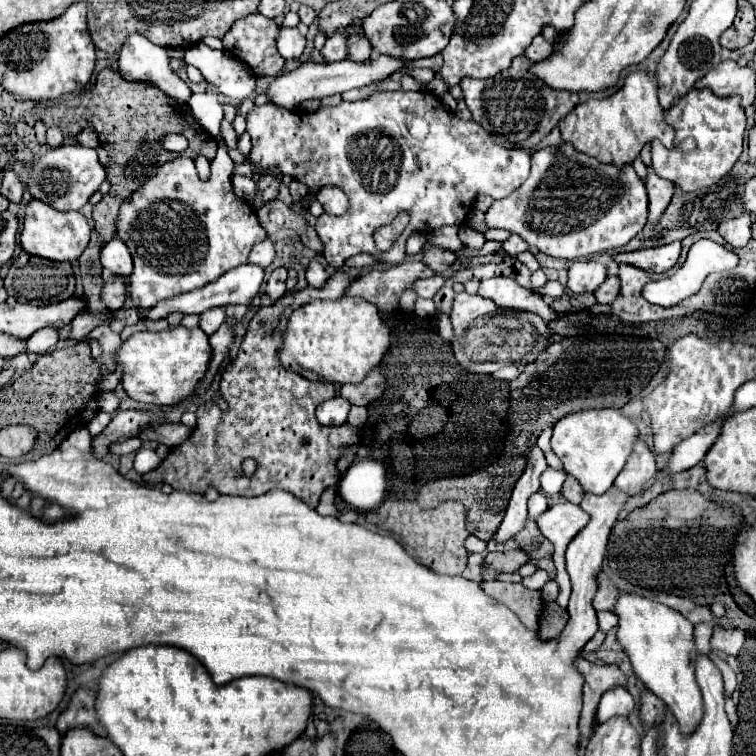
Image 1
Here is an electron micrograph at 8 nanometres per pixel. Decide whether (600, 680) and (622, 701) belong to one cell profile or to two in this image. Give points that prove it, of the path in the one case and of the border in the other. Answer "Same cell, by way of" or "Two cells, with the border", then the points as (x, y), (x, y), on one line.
Two cells, with the border (596, 717), (597, 709), (602, 694), (604, 694), (606, 690), (615, 688), (616, 686), (627, 687)

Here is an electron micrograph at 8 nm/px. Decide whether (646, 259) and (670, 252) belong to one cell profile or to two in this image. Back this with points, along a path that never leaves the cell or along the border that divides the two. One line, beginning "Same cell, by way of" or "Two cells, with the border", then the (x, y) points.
Same cell, by way of (658, 259)

